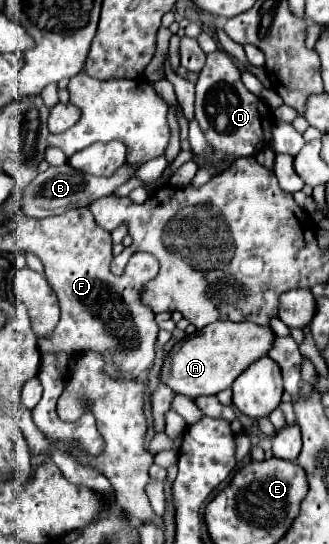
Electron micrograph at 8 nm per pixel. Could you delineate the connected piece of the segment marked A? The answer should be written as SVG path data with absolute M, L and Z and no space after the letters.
M227 320L213 322L211 326L205 326L203 330L183 340L179 348L171 352L169 380L165 380L165 384L173 392L183 394L191 400L199 396L213 396L229 388L231 382L235 382L235 378L251 362L255 362L255 358L265 356L273 340L275 340L275 334L271 332L271 328L265 328L265 326L261 328L261 326L255 326L253 322L239 322L239 324L227 322Z

